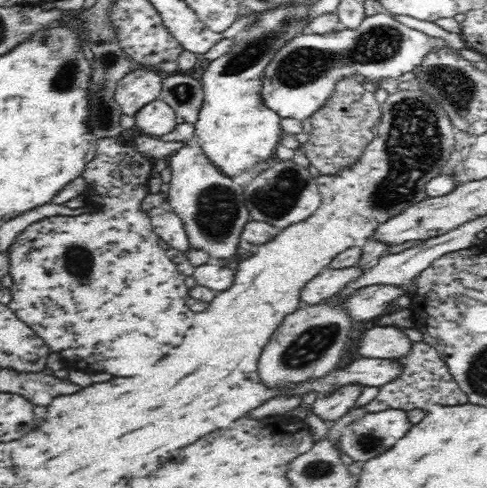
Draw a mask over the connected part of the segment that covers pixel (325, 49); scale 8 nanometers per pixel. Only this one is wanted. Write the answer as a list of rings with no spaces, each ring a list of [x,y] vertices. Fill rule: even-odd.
[[[386,12],[365,16],[358,28],[342,26],[341,30],[322,35],[307,31],[289,40],[264,68],[259,94],[281,119],[303,121],[322,108],[340,79],[361,74],[366,81],[376,83],[399,77],[420,67],[422,58],[434,48],[446,46],[446,40],[410,28]]]

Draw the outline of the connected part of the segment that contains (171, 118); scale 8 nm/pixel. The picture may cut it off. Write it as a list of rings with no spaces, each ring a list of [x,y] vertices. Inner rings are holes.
[[[158,98],[146,104],[135,115],[135,126],[141,130],[141,134],[149,135],[150,137],[157,137],[169,135],[176,124],[175,110],[164,100]]]

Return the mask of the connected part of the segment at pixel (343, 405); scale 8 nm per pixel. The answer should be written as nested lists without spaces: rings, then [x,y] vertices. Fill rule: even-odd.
[[[348,384],[334,391],[331,395],[318,396],[311,405],[312,412],[320,418],[320,420],[328,420],[328,422],[336,422],[338,418],[342,418],[350,409],[353,408],[355,400],[360,396],[361,388],[357,384]]]

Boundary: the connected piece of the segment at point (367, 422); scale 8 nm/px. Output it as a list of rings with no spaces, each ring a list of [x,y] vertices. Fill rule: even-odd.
[[[399,408],[366,412],[362,418],[343,428],[339,438],[340,450],[354,462],[366,463],[392,448],[412,425],[407,412]]]

